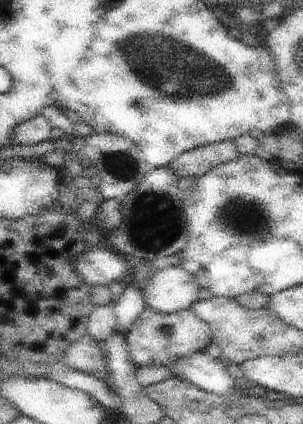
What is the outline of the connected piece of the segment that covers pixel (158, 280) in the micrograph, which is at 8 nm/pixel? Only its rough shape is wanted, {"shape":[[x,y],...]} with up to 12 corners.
{"shape":[[182,266],[157,271],[143,289],[162,313],[190,309],[200,284]]}

